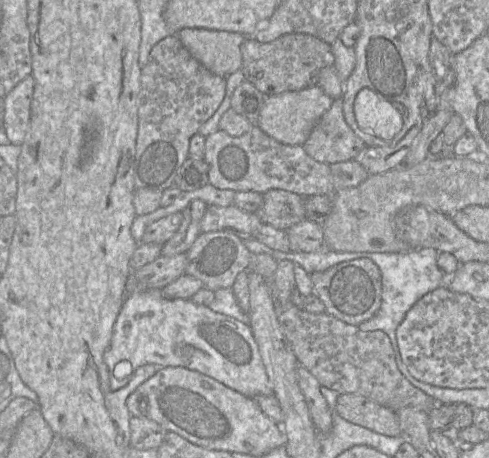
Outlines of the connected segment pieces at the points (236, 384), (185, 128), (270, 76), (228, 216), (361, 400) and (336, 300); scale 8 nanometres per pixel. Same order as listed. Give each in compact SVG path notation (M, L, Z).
M161 289L125 296L103 360L109 371L111 390L124 387L132 378L133 374L117 381L113 374L116 364L129 361L133 373L145 364L180 366L210 376L252 399L261 394L273 394L272 384L249 325L196 304L191 299L165 299Z
M176 34L158 42L152 48L147 64L142 67L139 91L139 128L135 154L135 187L162 190L174 186L174 179L183 162L189 157L191 138L217 111L226 92L226 78L205 68L184 47Z
M305 33L285 34L267 43L259 42L254 36L246 37L241 44L241 52L242 71L246 81L265 95L309 87L315 83L315 77L322 68L333 66L335 62L330 44Z
M211 205L200 222L201 233L224 231L237 235L241 240L254 239L254 232L262 225L256 213L244 211L235 205Z
M340 394L334 408L343 419L376 433L395 437L402 435L395 411L359 394Z
M369 258L341 262L331 268L310 274L312 294L325 306L325 312L343 322L358 326L371 319L382 300L382 277L379 267Z

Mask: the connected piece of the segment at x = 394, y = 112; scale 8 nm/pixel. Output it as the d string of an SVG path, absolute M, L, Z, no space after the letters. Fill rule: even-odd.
M369 88L356 95L354 111L360 129L378 139L392 140L403 125L401 113Z

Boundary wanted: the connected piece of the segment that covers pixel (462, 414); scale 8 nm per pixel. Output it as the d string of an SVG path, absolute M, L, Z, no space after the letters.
M464 403L438 404L428 414L430 432L460 431L473 424L473 413Z

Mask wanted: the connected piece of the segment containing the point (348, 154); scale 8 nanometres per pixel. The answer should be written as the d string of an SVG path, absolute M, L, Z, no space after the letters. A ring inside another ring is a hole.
M333 99L331 107L327 110L311 130L309 137L302 145L305 152L314 160L335 164L354 160L359 152L366 146L354 131L350 128L343 115L343 99Z

